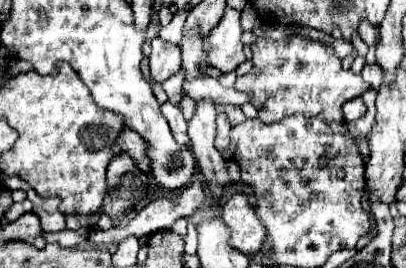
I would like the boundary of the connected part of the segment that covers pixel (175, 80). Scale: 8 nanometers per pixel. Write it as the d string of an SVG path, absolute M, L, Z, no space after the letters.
M181 68L178 73L173 75L173 77L170 77L162 83L162 87L168 96L168 101L173 103L176 107L179 106L179 101L181 101L184 80L185 74L183 73L183 68Z

